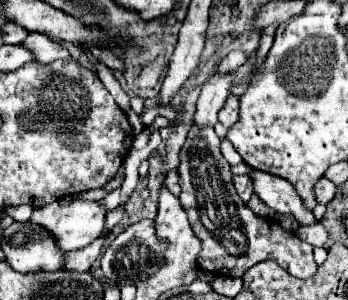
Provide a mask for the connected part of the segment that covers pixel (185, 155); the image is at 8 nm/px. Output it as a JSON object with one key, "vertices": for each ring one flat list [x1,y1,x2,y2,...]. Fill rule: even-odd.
{"vertices":[[191,125,187,141,179,153,179,201,189,217,195,235,201,239,201,255,197,255,199,269,209,271,213,275,243,277,249,267,273,259,293,277,313,277,317,271,317,263,313,261,313,247,297,239,293,231,285,231,277,221,257,217,237,197,237,191,233,191,229,163,221,155,219,143,221,139,217,137,213,127,197,129,195,125]]}

